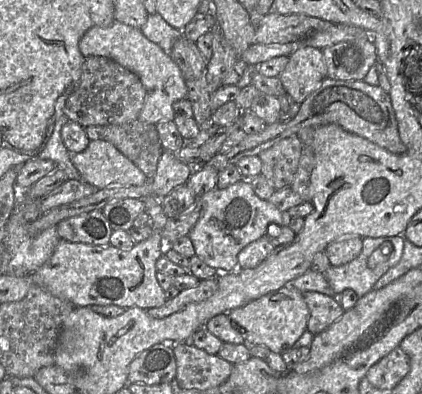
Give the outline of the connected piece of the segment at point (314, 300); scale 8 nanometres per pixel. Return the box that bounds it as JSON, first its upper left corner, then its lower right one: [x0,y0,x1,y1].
[303,292,345,335]

